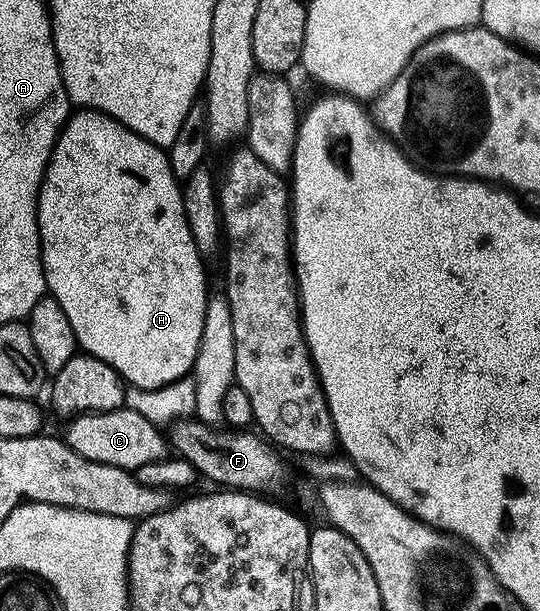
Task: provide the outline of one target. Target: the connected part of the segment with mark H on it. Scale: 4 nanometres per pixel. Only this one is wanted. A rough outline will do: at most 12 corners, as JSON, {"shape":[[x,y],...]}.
{"shape":[[77,109],[48,294],[126,384],[192,372],[211,288],[169,156]]}

